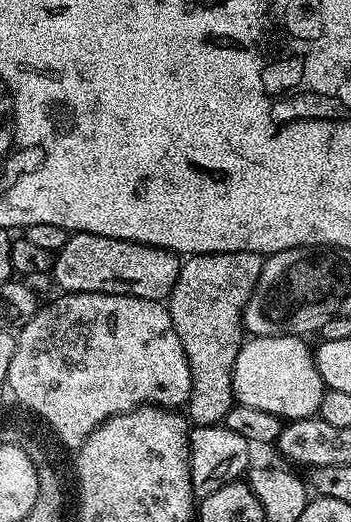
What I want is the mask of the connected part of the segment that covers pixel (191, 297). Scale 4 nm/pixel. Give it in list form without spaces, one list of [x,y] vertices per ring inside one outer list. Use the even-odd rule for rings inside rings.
[[[214,252],[213,254],[188,256],[182,261],[179,277],[169,297],[169,307],[171,309],[171,317],[173,318],[173,330],[177,330],[177,338],[181,338],[181,346],[185,350],[187,361],[189,362],[189,370],[191,371],[191,396],[187,399],[185,412],[192,425],[204,428],[205,426],[213,426],[214,424],[223,424],[227,419],[229,410],[237,402],[235,391],[233,390],[233,370],[235,369],[239,349],[242,348],[245,343],[244,312],[247,309],[249,298],[257,286],[257,278],[261,278],[263,262],[264,257],[260,256],[257,252]]]

